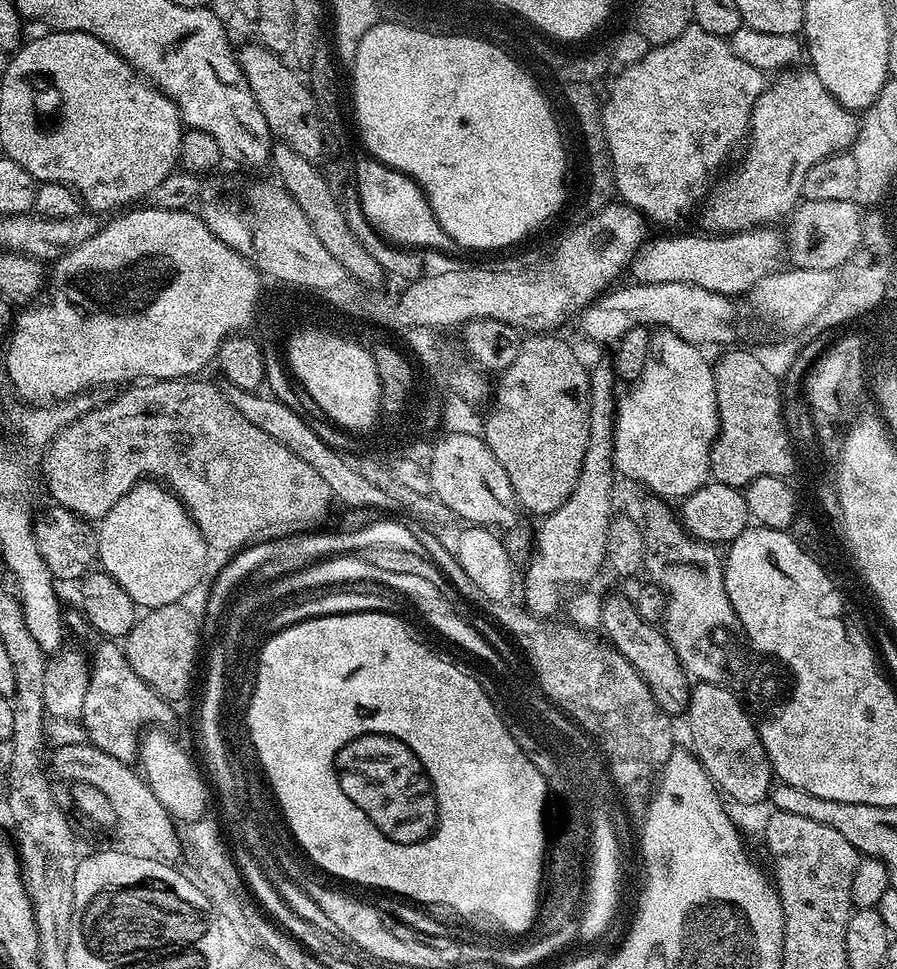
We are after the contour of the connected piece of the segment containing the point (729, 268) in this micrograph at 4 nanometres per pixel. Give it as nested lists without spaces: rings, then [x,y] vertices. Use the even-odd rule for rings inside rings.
[[[757,226],[755,228],[749,228],[746,232],[734,232],[731,234],[703,234],[704,236],[664,236],[661,240],[651,239],[648,243],[645,243],[637,252],[636,256],[632,260],[630,265],[630,276],[635,283],[638,284],[657,284],[658,282],[686,282],[690,286],[702,286],[702,290],[710,290],[711,292],[717,292],[723,296],[731,296],[733,298],[739,297],[739,292],[744,294],[749,293],[751,289],[758,282],[762,282],[762,278],[766,278],[772,272],[777,271],[785,263],[786,260],[786,240],[783,235],[780,236],[775,232],[775,227],[772,226]]]

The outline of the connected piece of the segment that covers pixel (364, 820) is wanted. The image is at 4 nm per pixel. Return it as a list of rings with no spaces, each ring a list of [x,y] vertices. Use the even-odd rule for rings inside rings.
[[[391,612],[342,613],[298,621],[288,628],[273,631],[259,651],[256,704],[252,704],[252,718],[247,722],[256,756],[266,765],[267,772],[272,772],[272,780],[276,788],[280,788],[282,807],[288,808],[290,823],[296,828],[296,838],[304,840],[304,848],[316,856],[316,866],[321,873],[329,872],[340,880],[365,884],[368,888],[385,888],[417,900],[420,906],[441,904],[471,918],[489,912],[496,915],[497,929],[523,933],[522,922],[530,918],[530,905],[538,904],[536,881],[544,878],[541,855],[546,847],[544,803],[550,799],[548,784],[508,733],[490,698],[481,694],[475,675],[435,656],[422,641],[408,633],[407,626],[399,619],[399,615]]]

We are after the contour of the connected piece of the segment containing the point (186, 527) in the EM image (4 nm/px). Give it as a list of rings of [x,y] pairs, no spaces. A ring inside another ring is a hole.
[[[159,482],[135,484],[125,496],[114,502],[114,506],[110,506],[107,514],[98,521],[95,533],[99,567],[144,610],[181,603],[185,599],[183,596],[203,578],[210,557],[208,543],[192,521],[191,514],[184,509],[183,502]]]

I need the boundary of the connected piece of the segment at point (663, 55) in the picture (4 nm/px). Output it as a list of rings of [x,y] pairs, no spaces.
[[[690,26],[686,30],[682,30],[682,34],[678,34],[678,38],[674,38],[665,44],[649,47],[646,58],[642,58],[642,62],[638,62],[634,66],[623,69],[620,76],[612,80],[606,92],[608,101],[606,102],[607,115],[603,119],[604,138],[608,143],[607,153],[610,157],[615,195],[620,195],[617,197],[623,203],[630,205],[634,210],[638,210],[644,215],[645,220],[653,225],[676,224],[683,216],[690,215],[695,208],[697,211],[698,205],[707,197],[710,185],[717,179],[718,173],[721,171],[719,168],[727,162],[728,155],[736,147],[739,149],[745,143],[752,111],[765,87],[765,73],[760,72],[754,66],[750,66],[750,62],[742,62],[742,58],[738,58],[738,54],[734,54],[734,50],[728,45],[725,37],[715,36],[701,28]]]

